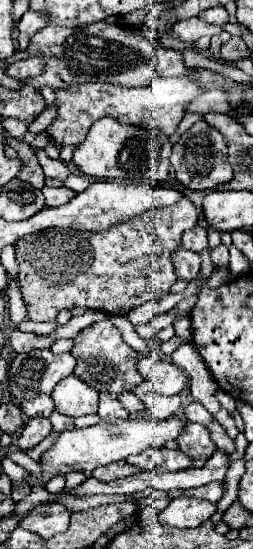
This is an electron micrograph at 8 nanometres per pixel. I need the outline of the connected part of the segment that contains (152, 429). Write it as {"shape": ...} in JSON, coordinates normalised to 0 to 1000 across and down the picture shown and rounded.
{"shape":[[[676,756],[668,763],[621,767],[597,760],[502,760],[502,763],[462,763],[439,770],[383,770],[368,778],[336,778],[336,781],[289,781],[289,785],[249,785],[225,800],[225,807],[170,825],[170,832],[154,836],[162,851],[170,851],[170,865],[162,872],[123,869],[115,880],[146,883],[146,880],[186,880],[217,862],[265,865],[289,854],[344,854],[368,858],[391,847],[439,847],[455,840],[486,840],[510,829],[542,829],[549,821],[573,821],[589,814],[628,818],[652,811],[652,803],[668,800],[700,800],[700,792],[715,792],[715,785],[731,781],[731,763],[708,756]]]}

